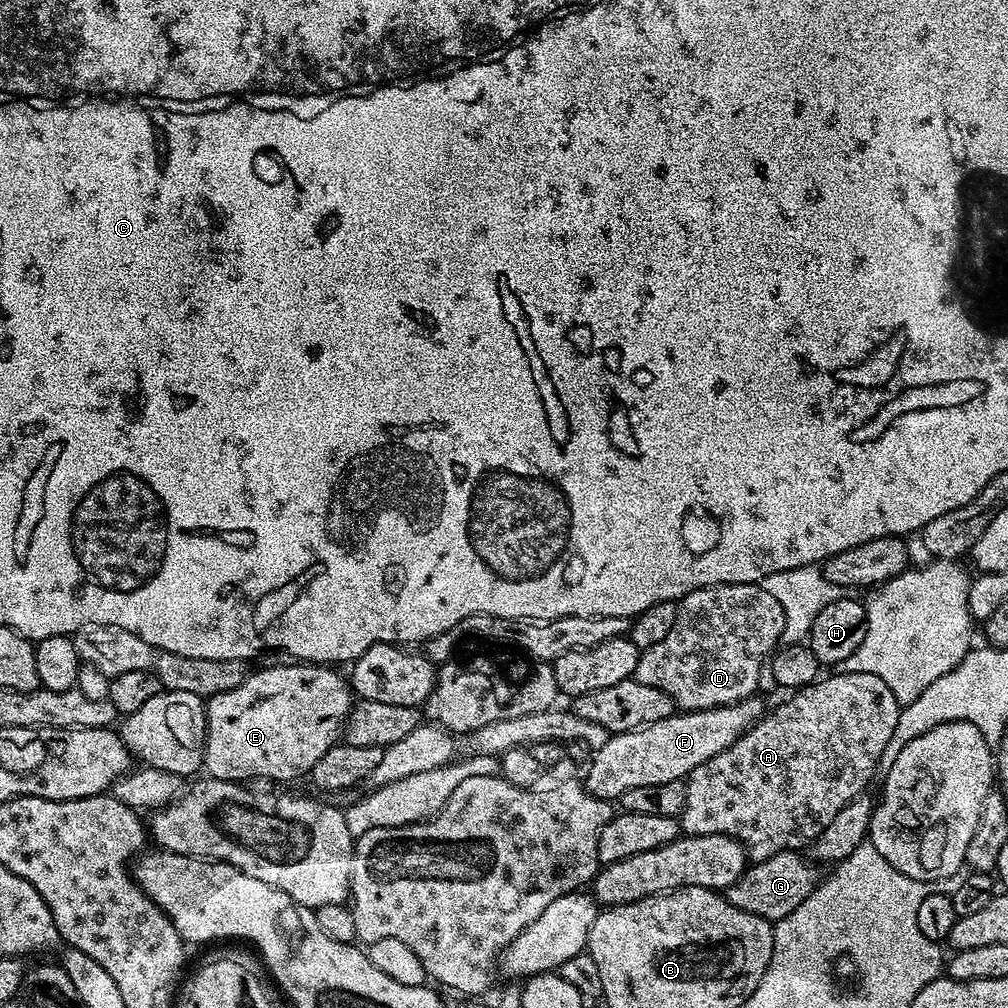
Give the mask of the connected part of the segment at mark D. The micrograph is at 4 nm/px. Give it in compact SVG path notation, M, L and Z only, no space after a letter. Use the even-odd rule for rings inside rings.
M759 583L715 584L709 588L696 588L690 594L686 594L684 599L677 603L677 620L670 627L670 632L666 634L666 638L641 651L634 678L646 686L656 686L658 690L662 690L672 699L673 705L675 705L677 709L686 712L697 712L698 710L706 710L707 708L717 708L718 706L726 706L727 704L738 702L739 700L745 700L745 698L753 695L753 693L757 691L756 687L761 687L760 671L766 667L766 661L780 644L780 635L782 634L783 625L784 615L782 614L782 606L778 606L778 601L775 600L774 594L766 594L766 590L762 590Z

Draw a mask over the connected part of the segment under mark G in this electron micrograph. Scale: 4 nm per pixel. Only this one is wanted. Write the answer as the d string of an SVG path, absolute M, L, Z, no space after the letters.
M796 850L779 852L765 860L749 863L738 882L734 882L726 890L730 906L738 906L738 910L758 914L758 918L773 922L786 918L790 910L796 910L815 890L818 883L815 867L817 865L811 859L805 858Z

